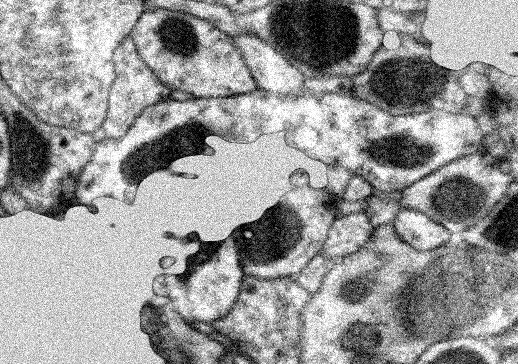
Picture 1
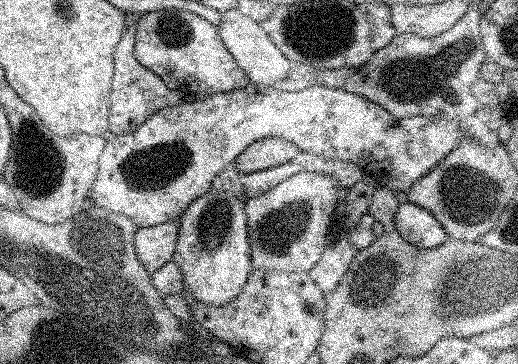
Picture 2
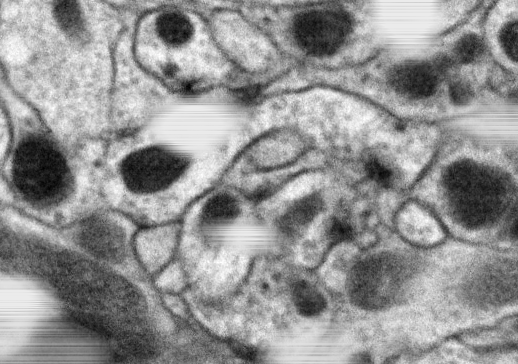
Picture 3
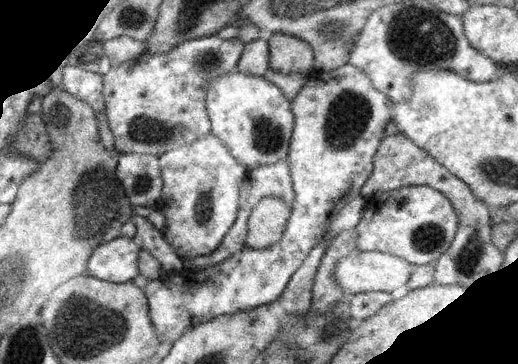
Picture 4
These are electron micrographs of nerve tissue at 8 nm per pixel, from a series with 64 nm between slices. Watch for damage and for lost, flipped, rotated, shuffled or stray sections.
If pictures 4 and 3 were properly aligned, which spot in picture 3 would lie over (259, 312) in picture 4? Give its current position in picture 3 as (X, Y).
(348, 87)

